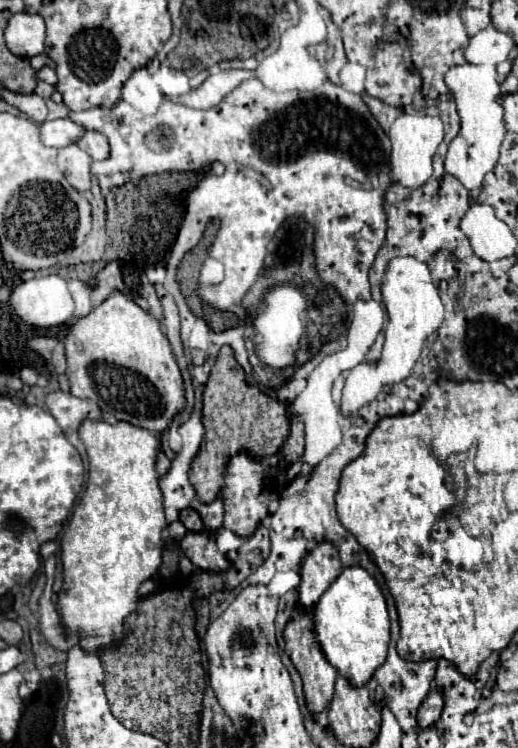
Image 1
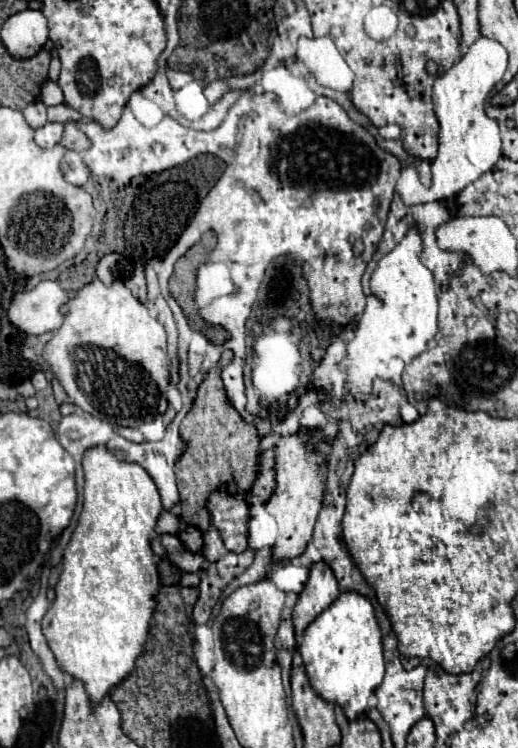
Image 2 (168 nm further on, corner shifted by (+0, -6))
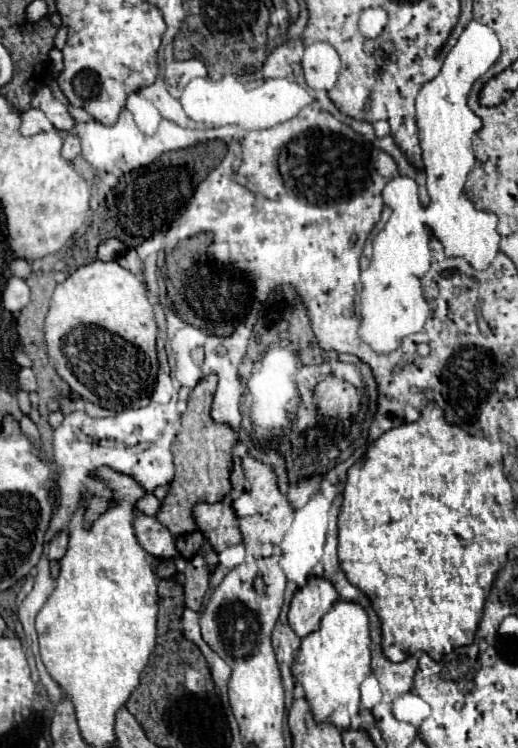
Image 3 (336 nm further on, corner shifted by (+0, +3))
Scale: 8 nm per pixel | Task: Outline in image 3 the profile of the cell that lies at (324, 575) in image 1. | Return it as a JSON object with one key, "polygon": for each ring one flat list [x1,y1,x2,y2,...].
{"polygon":[[311,576,303,588,299,588,291,600,289,624,297,636,307,636,319,628,321,618,337,602,339,594,335,586,319,576]]}

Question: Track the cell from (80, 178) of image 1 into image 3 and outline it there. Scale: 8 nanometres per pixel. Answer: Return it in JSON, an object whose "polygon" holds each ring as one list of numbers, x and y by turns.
{"polygon":[[69,134,67,138,65,138,65,142,63,142,63,158,65,160,69,160,69,162,73,162,79,154,81,154,81,142,79,142,79,138,75,136,75,134]]}

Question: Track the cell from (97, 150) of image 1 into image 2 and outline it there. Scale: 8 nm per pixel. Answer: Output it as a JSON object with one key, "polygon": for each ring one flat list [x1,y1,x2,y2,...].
{"polygon":[[73,121,63,123,63,139,59,141,65,149,73,149,73,151,85,151,89,147,89,139,83,135,83,131,77,129,77,125]]}

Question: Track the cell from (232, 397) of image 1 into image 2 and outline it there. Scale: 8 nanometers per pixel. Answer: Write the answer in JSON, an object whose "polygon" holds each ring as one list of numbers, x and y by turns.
{"polygon":[[229,349,223,351,219,365,209,369,203,383,197,389,197,399,183,419,179,433,187,445,185,453,175,463,175,475,177,475,177,487,181,495,181,523,193,525,201,533,205,533,211,525,209,513,207,513,207,497,213,491,225,489,231,495,247,493,257,477,257,447,259,437,253,425,247,425,241,415,229,405,225,397,225,387,221,381,221,367,225,367,233,359,233,353]]}

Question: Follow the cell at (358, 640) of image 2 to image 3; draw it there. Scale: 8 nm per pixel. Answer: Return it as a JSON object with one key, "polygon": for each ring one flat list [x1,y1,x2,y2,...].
{"polygon":[[337,600,333,604,333,608,321,618,321,626,301,640,301,648,299,648,299,654,293,664,293,676,303,686,305,698,311,704,315,720,331,722,339,730,349,728,351,718,359,714,359,704,361,704,359,688,369,674,371,674,371,634,369,634,367,612,357,602]]}

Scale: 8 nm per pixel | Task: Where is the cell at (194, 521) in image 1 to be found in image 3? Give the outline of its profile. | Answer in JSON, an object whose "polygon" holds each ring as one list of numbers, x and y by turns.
{"polygon":[[195,530,195,532,191,532,191,534,181,534,181,536,177,536,177,550,181,552,181,556,183,558,193,558,195,554,197,554,197,550,201,548,201,544,203,544,203,534,199,532,199,530]]}

